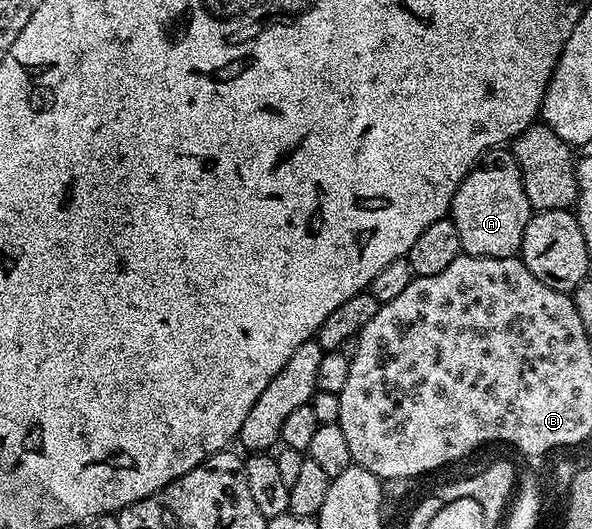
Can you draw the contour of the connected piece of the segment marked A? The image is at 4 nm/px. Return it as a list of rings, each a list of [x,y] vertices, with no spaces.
[[[507,147],[492,148],[480,157],[480,163],[475,164],[452,199],[450,218],[458,230],[460,250],[466,256],[481,256],[482,258],[506,258],[516,256],[522,246],[522,234],[528,225],[528,219],[534,214],[534,209],[526,198],[526,190],[522,186],[522,174],[514,154]]]

